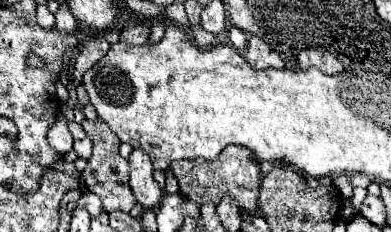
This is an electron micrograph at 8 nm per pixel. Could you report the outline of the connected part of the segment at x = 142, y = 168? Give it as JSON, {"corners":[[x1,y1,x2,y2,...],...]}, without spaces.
{"corners":[[133,150,129,156,131,166,131,190,137,202,145,210,155,210,163,198,163,190,153,180,153,166,149,160,149,154,143,154,143,150]]}

